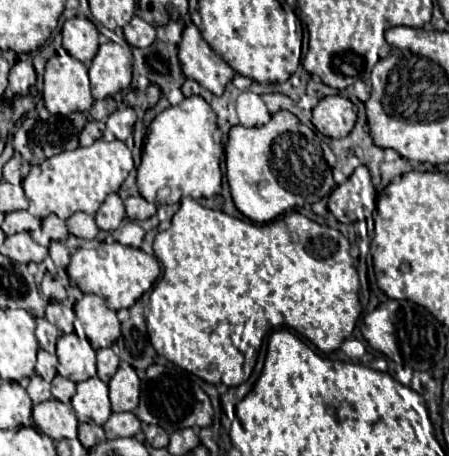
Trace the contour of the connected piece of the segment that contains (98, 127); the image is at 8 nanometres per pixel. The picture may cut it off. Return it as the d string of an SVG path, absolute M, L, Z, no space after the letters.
M89 120L81 132L81 146L91 146L95 140L101 138L105 124L97 122L97 120Z

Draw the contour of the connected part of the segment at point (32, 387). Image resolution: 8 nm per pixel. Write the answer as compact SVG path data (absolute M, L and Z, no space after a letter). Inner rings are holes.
M33 376L29 386L27 386L27 392L33 400L33 404L39 404L39 402L45 402L45 400L51 400L51 384L41 380L41 376Z

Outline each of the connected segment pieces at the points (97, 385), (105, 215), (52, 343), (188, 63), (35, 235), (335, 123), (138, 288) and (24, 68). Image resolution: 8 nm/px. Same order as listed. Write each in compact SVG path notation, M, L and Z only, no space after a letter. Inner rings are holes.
M89 378L77 384L77 392L71 404L79 422L105 424L107 418L111 416L109 390L107 390L107 384L101 382L99 378Z
M111 194L107 196L107 200L103 202L103 206L97 210L95 214L95 222L101 230L107 230L107 232L115 232L121 222L125 220L125 206L123 206L123 200L117 196L117 194Z
M39 318L37 320L37 330L35 330L35 336L37 336L37 342L43 350L55 354L57 338L59 338L59 330L47 322L45 318Z
M189 24L183 30L183 40L177 46L181 70L187 78L199 82L205 90L215 96L223 96L225 86L233 80L233 70L221 56L217 56L209 44L201 38L195 24Z
M51 214L43 220L38 230L31 232L31 236L38 244L48 247L52 241L63 242L63 240L67 240L69 232L67 232L65 220Z
M325 96L313 110L313 126L329 138L345 138L357 120L357 110L349 98Z
M94 240L92 249L81 247L71 256L71 262L67 266L70 285L79 288L83 294L105 298L107 306L113 310L131 308L141 298L141 294L147 292L160 277L161 266L158 260L139 248L121 246L117 241L107 244L107 240Z
M17 60L17 64L11 68L8 76L9 88L17 96L29 94L29 89L36 84L37 75L33 64L29 60Z

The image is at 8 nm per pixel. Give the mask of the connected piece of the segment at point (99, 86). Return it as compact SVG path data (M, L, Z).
M115 42L101 44L89 66L89 80L95 100L103 100L125 90L132 80L131 52Z

